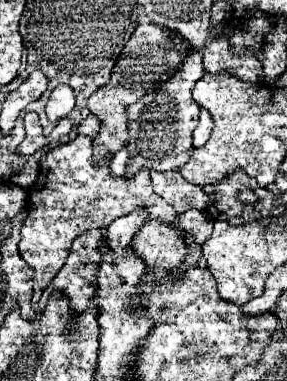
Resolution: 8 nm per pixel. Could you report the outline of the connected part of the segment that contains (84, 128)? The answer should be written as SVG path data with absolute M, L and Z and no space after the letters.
M90 114L90 116L78 126L78 136L96 136L96 134L100 134L100 128L102 128L102 122L100 122L94 114Z

